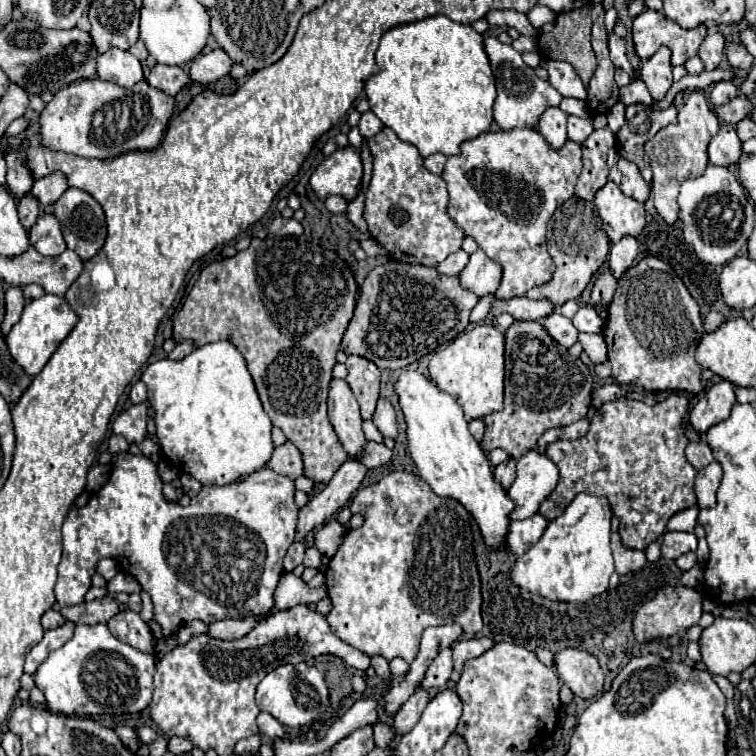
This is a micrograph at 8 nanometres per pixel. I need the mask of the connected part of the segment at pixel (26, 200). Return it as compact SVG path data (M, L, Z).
M24 194L20 200L18 200L18 216L20 216L20 222L26 230L30 230L30 226L36 222L40 210L38 210L38 200L32 196L32 194Z

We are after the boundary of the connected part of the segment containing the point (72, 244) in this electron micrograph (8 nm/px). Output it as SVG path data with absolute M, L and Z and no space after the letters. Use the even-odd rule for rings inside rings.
M68 188L54 204L54 216L62 224L62 234L70 250L82 260L90 260L106 240L106 220L102 206L84 190Z

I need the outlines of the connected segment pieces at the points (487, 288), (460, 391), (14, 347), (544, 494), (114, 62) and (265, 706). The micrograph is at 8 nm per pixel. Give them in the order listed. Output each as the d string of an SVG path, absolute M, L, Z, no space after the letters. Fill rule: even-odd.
M480 248L470 256L470 262L460 272L460 284L472 290L476 296L494 294L498 290L500 278L502 266L498 262L492 262L492 258L488 258Z
M476 326L470 332L458 334L446 348L432 356L428 374L440 390L448 392L464 408L468 422L502 410L504 334L496 326Z
M44 294L42 298L32 300L24 308L22 318L12 326L10 334L6 336L6 344L8 344L8 350L10 350L12 360L28 376L36 376L46 366L46 362L50 360L50 356L54 354L54 350L58 348L58 344L76 326L76 322L78 322L78 318L76 318L74 310L68 306L68 302L64 298L58 298L54 294Z
M530 450L518 460L518 476L514 484L508 488L508 496L516 502L516 510L512 512L512 520L526 520L534 516L540 504L552 494L558 486L560 474L556 464L536 452Z
M110 48L98 56L98 78L114 82L122 88L132 88L136 82L144 80L140 60L128 50Z
M304 662L300 664L284 664L266 674L266 678L258 684L256 690L256 706L262 712L272 714L280 724L290 726L294 730L310 726L320 718L320 714L330 710L330 694L324 682L324 676Z

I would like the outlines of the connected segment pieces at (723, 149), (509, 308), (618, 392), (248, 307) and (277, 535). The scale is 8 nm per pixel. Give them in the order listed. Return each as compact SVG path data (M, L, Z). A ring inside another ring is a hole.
M722 124L718 134L710 140L708 158L714 166L732 166L742 156L742 142L732 124Z
M520 296L520 298L510 298L510 300L496 300L490 312L494 316L502 312L510 312L516 320L542 320L554 312L554 306L548 300L530 300L526 296Z
M604 384L602 388L598 388L598 390L594 390L594 406L596 408L600 408L604 402L610 402L610 400L616 400L616 398L622 398L622 396L626 396L628 394L628 390L624 388L624 386L620 386L620 384Z
M268 236L264 240L252 238L252 242L250 242L250 246L246 250L236 252L232 258L224 258L220 262L212 262L200 272L198 282L194 284L194 288L186 296L186 302L184 302L182 310L174 318L174 334L172 334L174 342L190 340L194 344L194 348L200 348L200 346L210 344L210 342L228 340L238 348L238 352L244 356L246 364L248 364L248 372L250 372L250 376L252 376L252 380L256 384L256 392L260 396L264 412L270 416L272 424L278 426L284 432L284 436L302 452L304 474L308 478L312 478L316 484L330 482L330 478L336 474L336 470L348 460L348 454L344 452L342 444L338 442L338 436L336 436L336 432L334 432L334 428L330 424L330 418L328 418L328 386L332 382L332 366L336 364L336 352L338 352L340 340L342 340L342 336L344 336L344 332L346 332L346 328L348 328L348 324L352 320L352 314L354 314L356 292L358 292L358 286L356 286L354 274L352 274L350 266L336 252L320 248L320 246L314 246L314 244L304 242L304 240L294 240L294 238L274 238L274 236Z
M122 452L118 454L118 460L112 468L112 474L108 478L108 482L102 486L102 490L98 490L86 506L82 508L72 508L64 520L64 526L62 526L62 562L58 566L58 584L54 588L56 592L56 602L64 608L64 606L74 606L74 604L82 604L84 602L84 596L86 592L92 588L92 576L96 574L96 564L100 558L114 558L118 562L118 566L132 574L138 584L152 596L152 602L154 602L154 618L160 622L162 626L162 634L164 638L170 638L184 622L192 622L192 620L202 620L206 624L212 624L212 622L218 622L220 618L244 618L244 614L264 614L264 618L268 618L274 610L274 592L276 592L276 586L282 578L282 560L286 556L286 550L290 548L290 544L294 542L294 532L296 532L296 522L298 522L298 506L294 502L294 492L296 492L296 486L294 486L294 480L286 478L286 476L280 476L276 474L274 470L270 468L262 468L258 472L254 472L252 476L248 476L246 480L238 482L238 484L228 484L228 486L204 486L200 490L200 494L196 498L192 498L192 502L182 508L180 504L176 502L168 502L164 500L162 496L162 480L156 472L156 464L152 460L148 460L146 456L134 456L130 452Z

